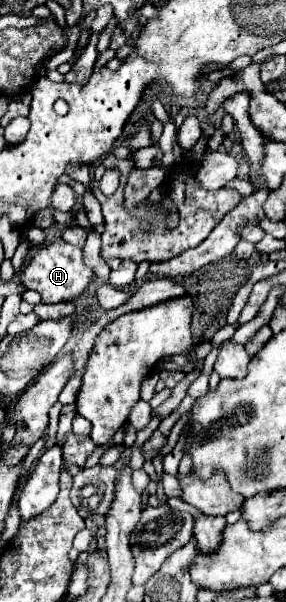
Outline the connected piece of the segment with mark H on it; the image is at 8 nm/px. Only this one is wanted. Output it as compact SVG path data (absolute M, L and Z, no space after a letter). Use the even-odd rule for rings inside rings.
M52 241L44 247L38 247L20 271L20 281L26 285L26 289L38 291L42 295L42 303L60 303L80 297L88 289L92 277L94 269L84 263L82 249L66 241Z

